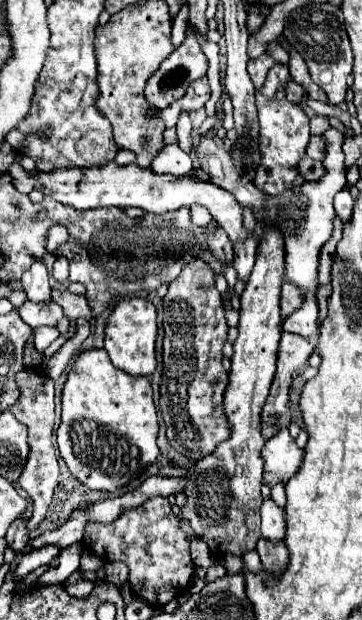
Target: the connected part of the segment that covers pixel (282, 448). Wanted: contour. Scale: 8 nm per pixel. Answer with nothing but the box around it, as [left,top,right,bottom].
[262,428,304,486]

